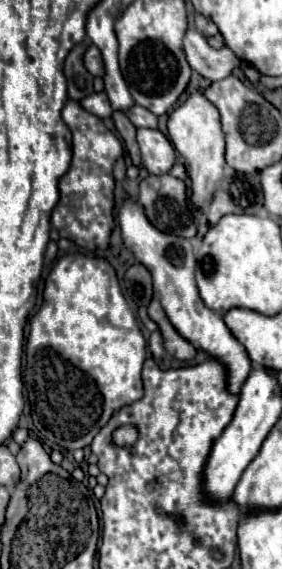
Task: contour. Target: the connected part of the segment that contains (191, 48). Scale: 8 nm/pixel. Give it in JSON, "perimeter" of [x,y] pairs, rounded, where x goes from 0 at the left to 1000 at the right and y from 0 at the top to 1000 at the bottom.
{"perimeter":[[[674,54],[652,65],[652,90],[674,118],[702,125],[716,135],[745,142],[794,139],[823,128],[837,114],[851,114],[851,104],[816,93],[816,86],[759,86],[730,76],[730,65],[702,54]]]}

